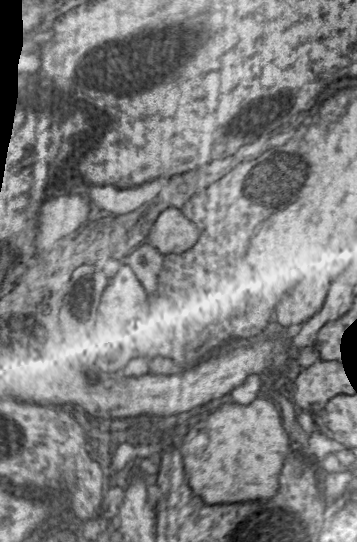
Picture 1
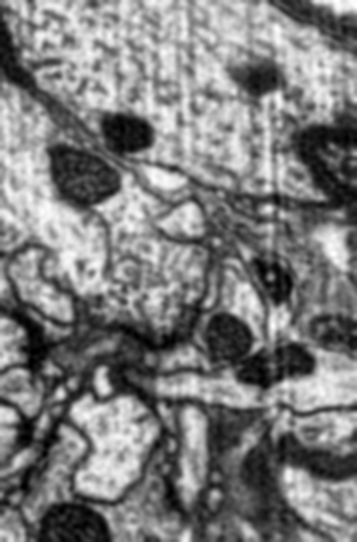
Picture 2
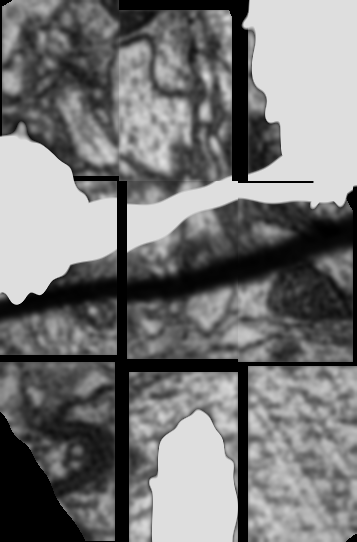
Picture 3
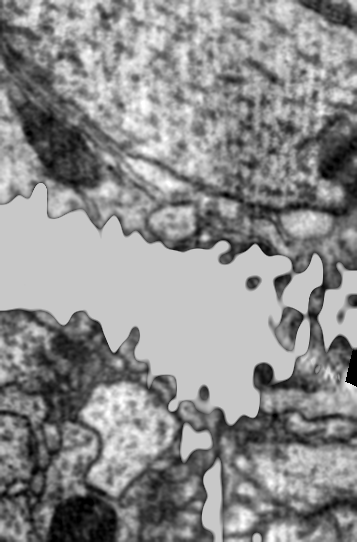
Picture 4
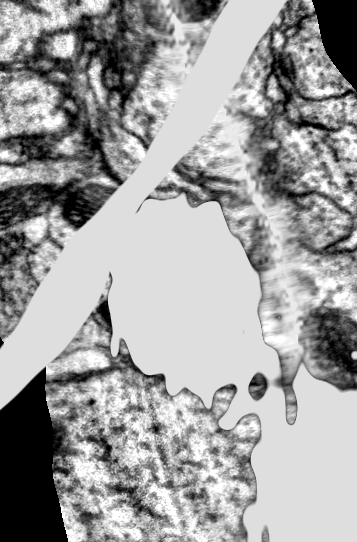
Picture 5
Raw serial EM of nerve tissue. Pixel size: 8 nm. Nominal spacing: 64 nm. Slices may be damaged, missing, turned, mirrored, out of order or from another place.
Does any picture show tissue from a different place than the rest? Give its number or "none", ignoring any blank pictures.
none

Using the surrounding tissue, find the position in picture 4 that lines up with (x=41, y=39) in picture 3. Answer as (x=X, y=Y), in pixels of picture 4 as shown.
(x=191, y=539)

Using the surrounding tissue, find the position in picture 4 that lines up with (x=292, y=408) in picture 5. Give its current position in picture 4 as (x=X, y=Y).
(x=119, y=118)

